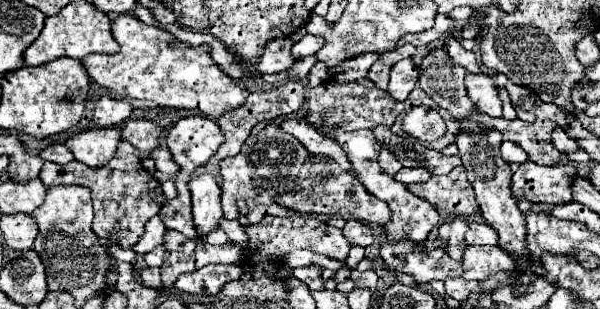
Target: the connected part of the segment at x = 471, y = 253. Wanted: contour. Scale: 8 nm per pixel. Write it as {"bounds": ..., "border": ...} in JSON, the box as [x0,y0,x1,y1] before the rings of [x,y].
{"bounds":[462,246,516,280],"border":[[[468,246],[464,252],[466,260],[462,260],[462,264],[466,262],[466,272],[462,274],[462,278],[466,280],[486,280],[490,272],[514,272],[516,262],[512,260],[512,256],[508,256],[504,250],[500,250],[498,246]]]}

